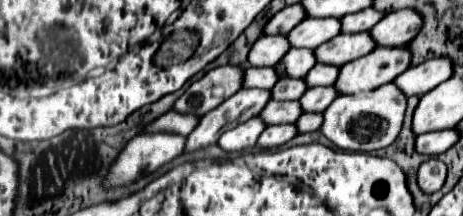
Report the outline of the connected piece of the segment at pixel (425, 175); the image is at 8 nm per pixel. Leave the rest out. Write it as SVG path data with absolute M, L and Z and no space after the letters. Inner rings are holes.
M429 158L425 160L421 166L419 166L419 174L417 174L417 182L421 186L423 192L427 194L433 194L437 192L443 184L445 184L445 178L447 178L447 168L441 160L437 158Z

